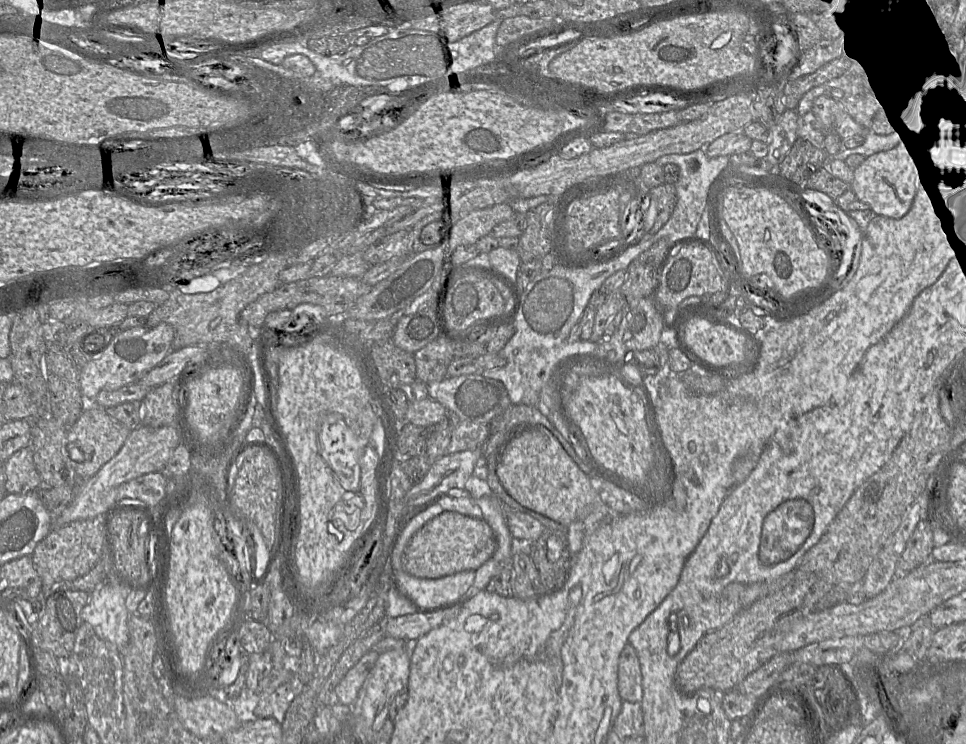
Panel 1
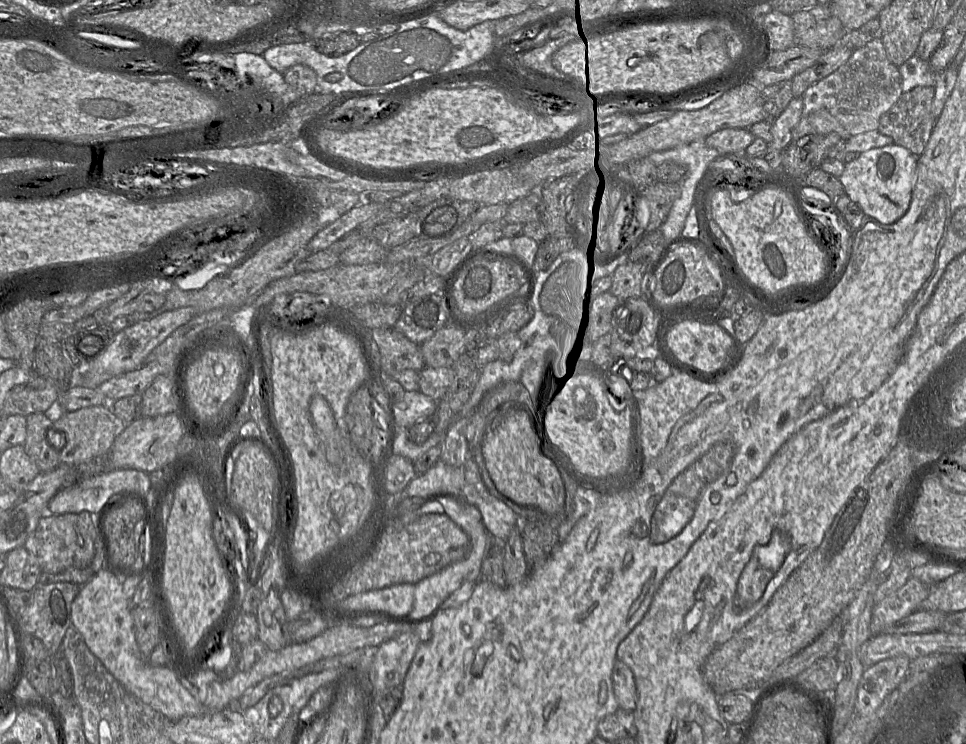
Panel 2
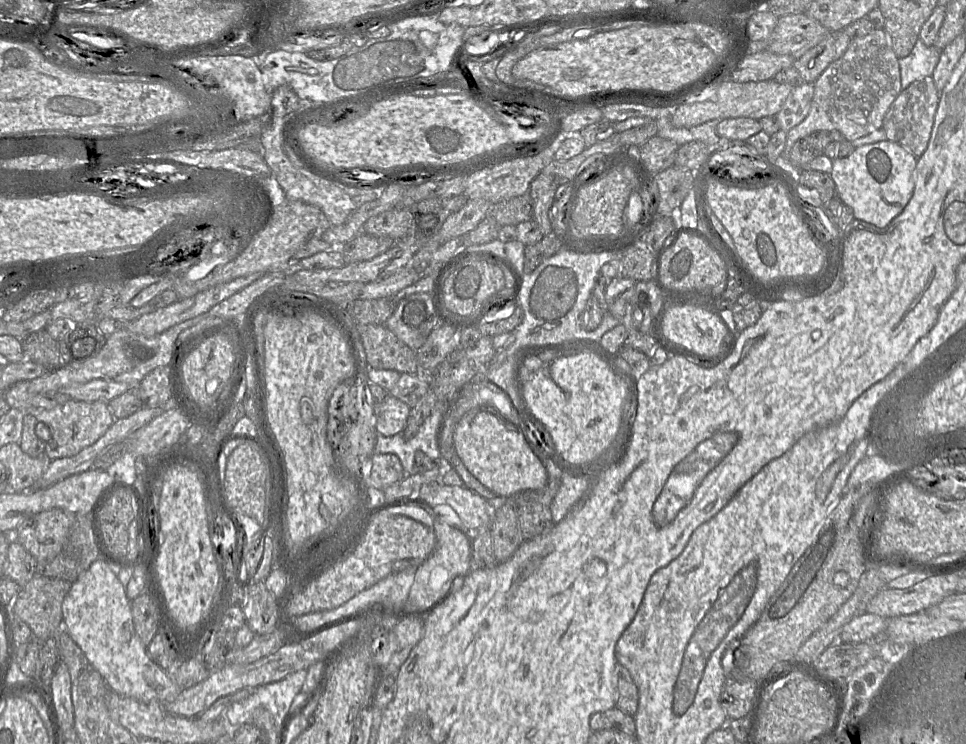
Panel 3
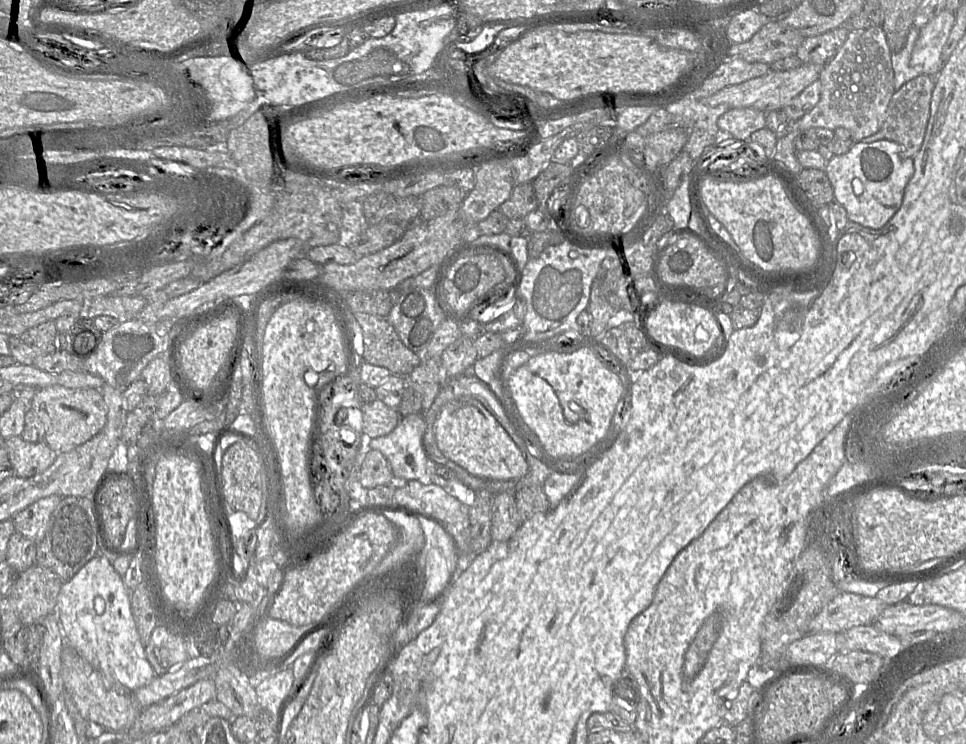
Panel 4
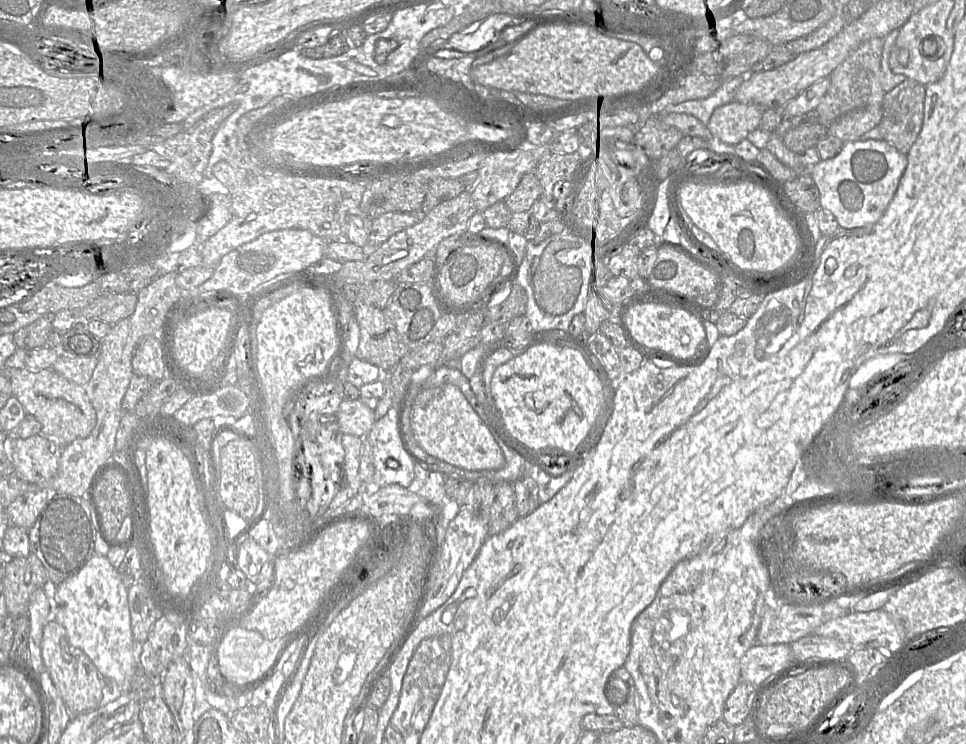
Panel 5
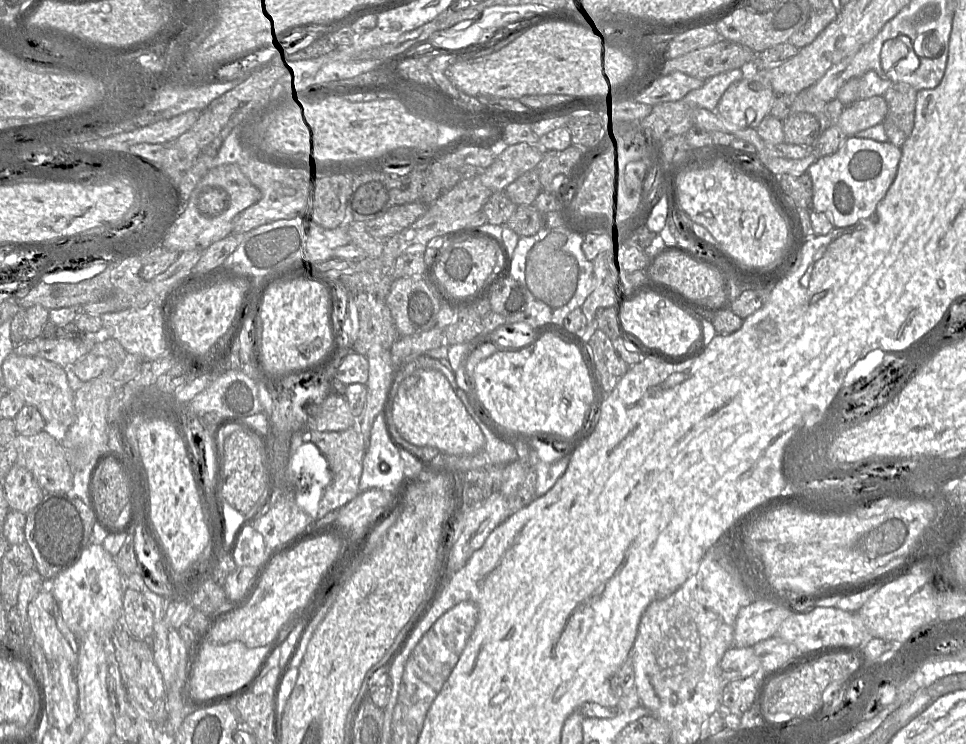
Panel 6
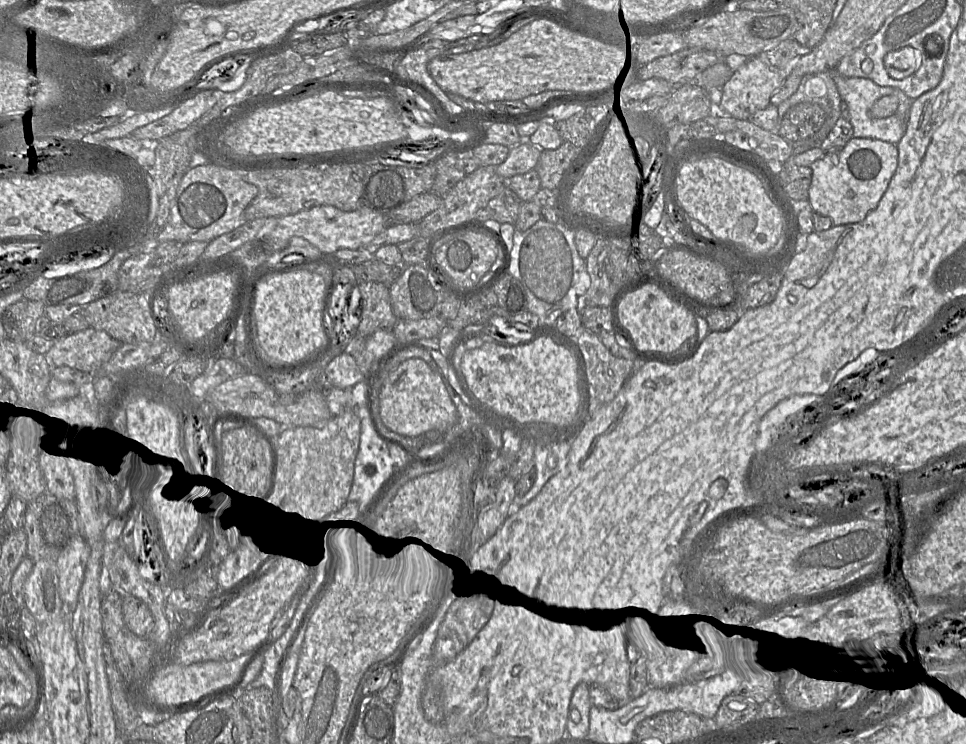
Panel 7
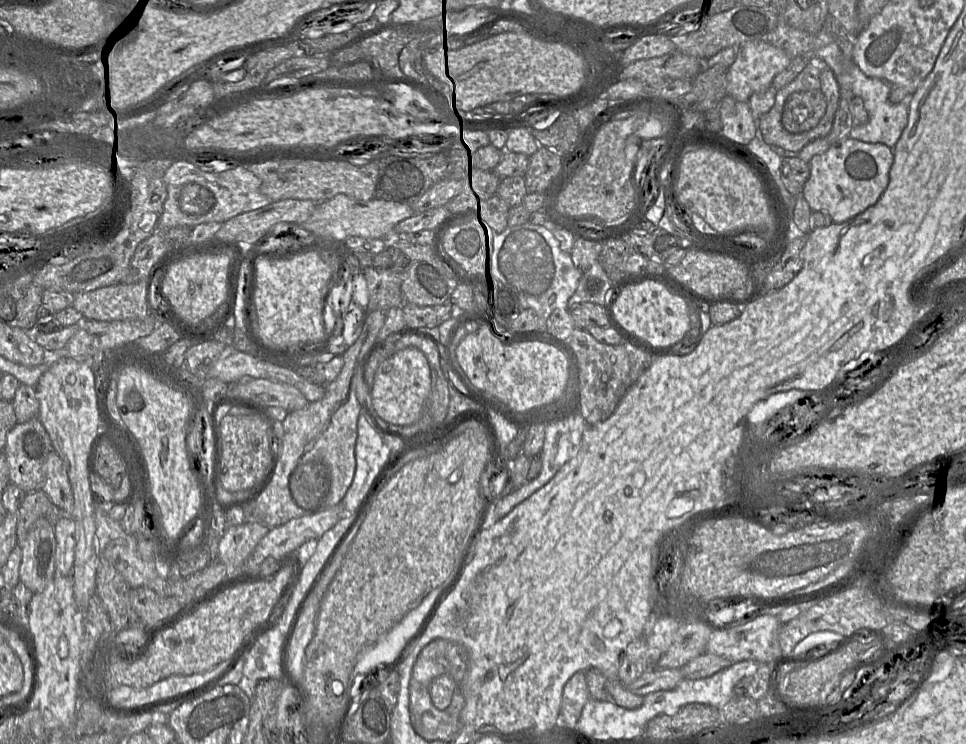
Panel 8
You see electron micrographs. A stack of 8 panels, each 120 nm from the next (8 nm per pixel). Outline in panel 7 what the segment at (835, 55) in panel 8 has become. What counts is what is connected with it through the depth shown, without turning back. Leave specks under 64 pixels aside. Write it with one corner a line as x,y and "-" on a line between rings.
836,69
831,70
831,76
836,84
842,101
847,105
847,119
853,127
853,136
858,138
872,138
898,144
907,129
907,122
896,114
886,118
872,118
869,109
876,100
894,94
893,86
881,86
866,77
846,77
839,74

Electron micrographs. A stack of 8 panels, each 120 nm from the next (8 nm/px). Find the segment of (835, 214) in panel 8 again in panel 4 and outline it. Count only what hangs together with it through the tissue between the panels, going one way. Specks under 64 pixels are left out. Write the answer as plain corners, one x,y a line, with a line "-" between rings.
882,139
871,143
854,142
848,152
834,155
827,162
825,173
833,187
834,201
845,209
849,221
866,228
880,229
900,209
905,188
913,176
914,170
913,158
906,154
900,144
892,140

